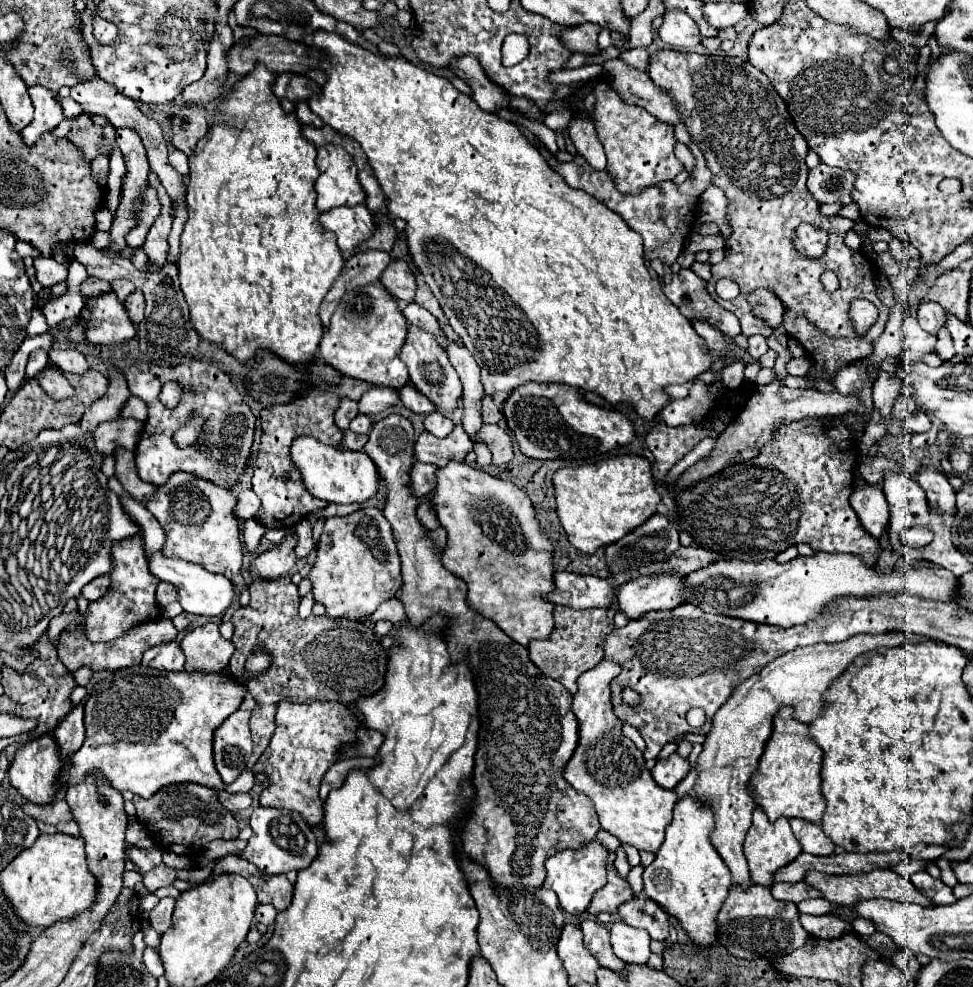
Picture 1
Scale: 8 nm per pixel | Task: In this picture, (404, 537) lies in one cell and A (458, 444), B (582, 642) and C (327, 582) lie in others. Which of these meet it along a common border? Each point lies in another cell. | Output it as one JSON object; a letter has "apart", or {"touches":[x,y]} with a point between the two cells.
{"A":{"touches":[413,449]},"B":{"touches":[532,661]},"C":{"touches":[396,548]}}

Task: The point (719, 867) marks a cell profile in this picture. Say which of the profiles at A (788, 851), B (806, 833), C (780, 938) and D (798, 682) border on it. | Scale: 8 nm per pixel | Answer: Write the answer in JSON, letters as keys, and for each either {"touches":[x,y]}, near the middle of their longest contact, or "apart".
{"A":"apart","B":"apart","C":{"touches":[718,913]},"D":{"touches":[712,832]}}

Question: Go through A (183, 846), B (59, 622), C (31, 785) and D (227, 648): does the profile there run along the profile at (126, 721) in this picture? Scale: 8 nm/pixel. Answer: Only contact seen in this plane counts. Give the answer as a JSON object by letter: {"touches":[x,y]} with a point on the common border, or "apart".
{"A":{"touches":[176,783]},"B":"apart","C":{"touches":[58,773]},"D":{"touches":[204,674]}}

